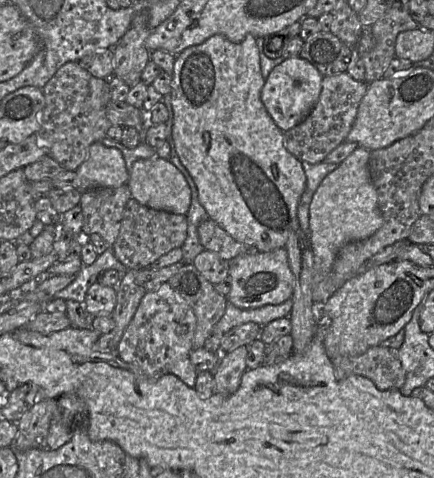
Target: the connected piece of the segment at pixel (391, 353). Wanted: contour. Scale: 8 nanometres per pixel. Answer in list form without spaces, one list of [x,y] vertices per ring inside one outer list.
[[[373,346],[359,356],[343,356],[331,362],[337,380],[359,375],[370,379],[381,391],[400,390],[406,381],[406,371],[395,348]]]

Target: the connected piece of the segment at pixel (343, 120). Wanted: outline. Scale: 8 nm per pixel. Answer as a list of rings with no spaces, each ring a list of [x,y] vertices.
[[[347,72],[325,76],[319,99],[307,117],[284,132],[286,149],[300,161],[317,164],[346,140],[356,119],[358,107],[368,84],[354,80]]]

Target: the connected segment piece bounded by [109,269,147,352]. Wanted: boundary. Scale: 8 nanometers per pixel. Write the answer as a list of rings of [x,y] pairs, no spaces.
[[[128,270],[117,286],[116,306],[112,313],[115,321],[115,335],[109,343],[109,350],[116,352],[123,333],[131,322],[135,312],[146,294],[143,286],[136,282],[137,270]]]

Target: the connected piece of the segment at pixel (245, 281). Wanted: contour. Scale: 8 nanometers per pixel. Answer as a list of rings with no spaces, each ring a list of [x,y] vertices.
[[[286,248],[269,252],[248,251],[229,261],[231,290],[227,301],[241,309],[254,309],[265,305],[278,305],[292,297],[294,276],[289,266]]]

